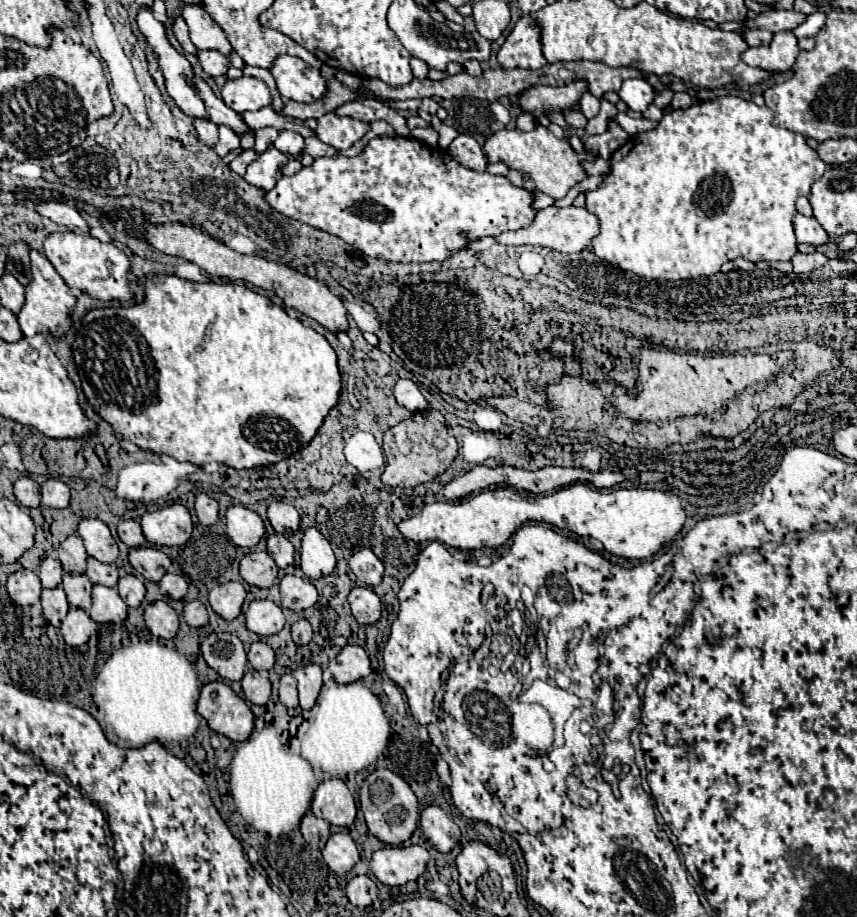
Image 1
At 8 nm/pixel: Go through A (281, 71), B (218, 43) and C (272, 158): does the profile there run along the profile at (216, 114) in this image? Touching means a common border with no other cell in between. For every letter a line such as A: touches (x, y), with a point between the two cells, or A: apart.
A: apart
B: apart
C: apart

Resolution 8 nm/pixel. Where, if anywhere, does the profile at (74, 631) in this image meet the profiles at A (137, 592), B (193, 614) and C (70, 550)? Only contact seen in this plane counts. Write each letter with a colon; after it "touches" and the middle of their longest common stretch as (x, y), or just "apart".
A: apart
B: apart
C: apart

